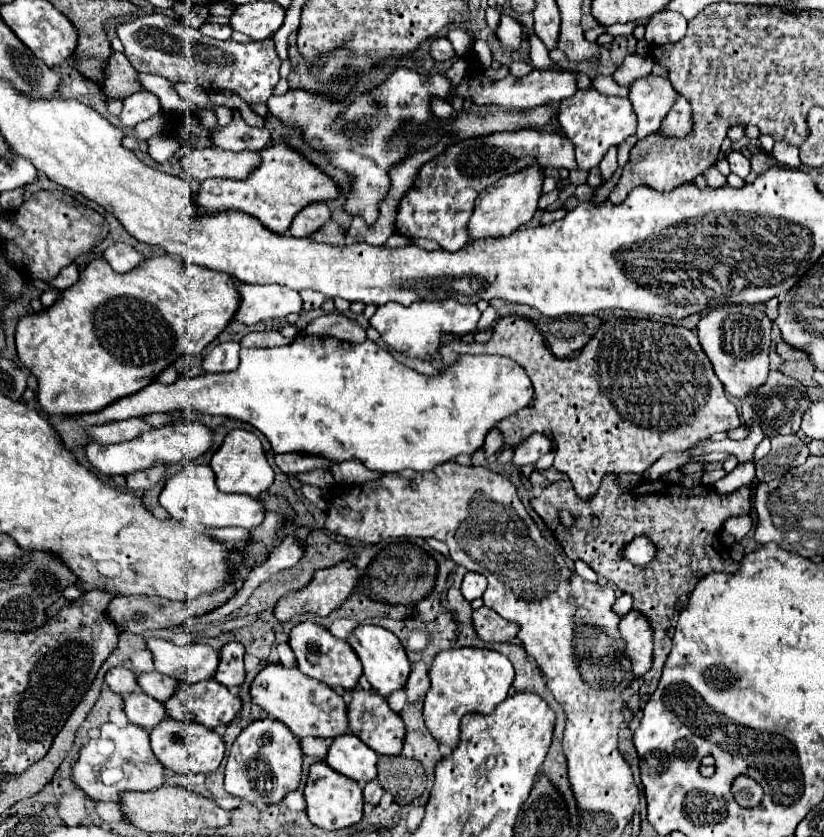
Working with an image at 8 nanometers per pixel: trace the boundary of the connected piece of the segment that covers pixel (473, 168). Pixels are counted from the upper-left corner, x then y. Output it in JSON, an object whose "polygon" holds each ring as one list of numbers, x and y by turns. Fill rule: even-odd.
{"polygon":[[519,129,515,133,495,133,447,147,441,155,427,161,413,181,413,187,399,203,395,227,409,239,427,237,437,241,445,251,457,251,467,241,467,221,473,213,477,195,505,175,517,173,529,165,575,169,575,149,567,137,537,129]]}

